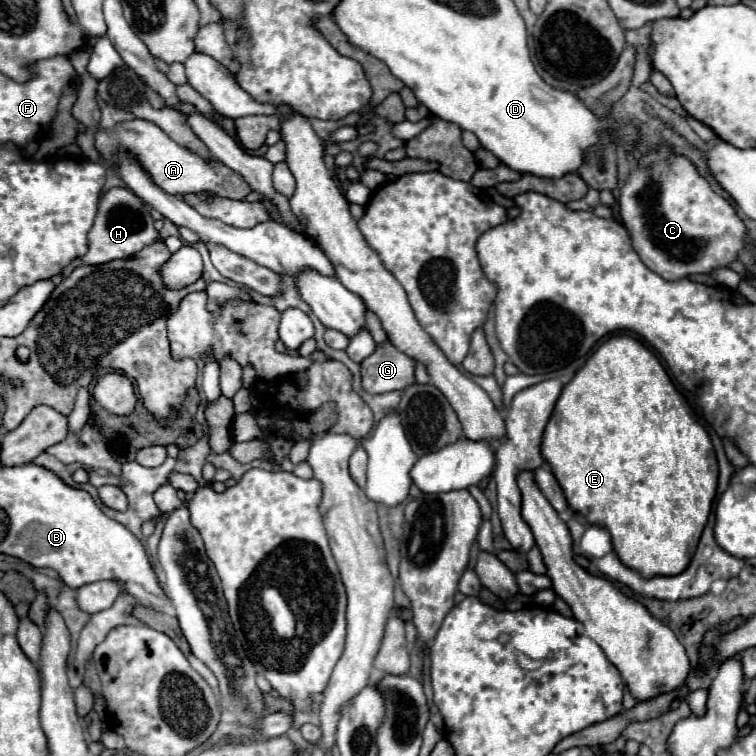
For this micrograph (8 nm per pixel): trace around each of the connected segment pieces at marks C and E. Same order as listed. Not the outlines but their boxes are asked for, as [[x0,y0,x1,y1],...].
[[620,147,746,281],[540,335,718,577]]

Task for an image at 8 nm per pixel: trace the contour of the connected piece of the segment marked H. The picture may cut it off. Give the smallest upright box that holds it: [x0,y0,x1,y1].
[82,187,162,265]

